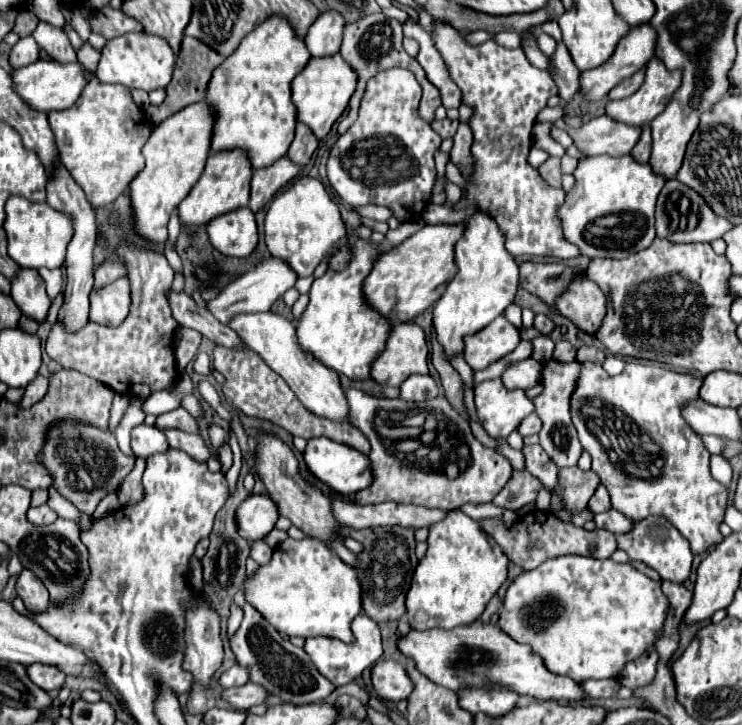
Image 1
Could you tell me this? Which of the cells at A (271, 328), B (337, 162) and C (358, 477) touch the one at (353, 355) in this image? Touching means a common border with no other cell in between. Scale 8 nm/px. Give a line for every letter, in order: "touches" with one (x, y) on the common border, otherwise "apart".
A: touches (310, 354)
B: apart
C: apart

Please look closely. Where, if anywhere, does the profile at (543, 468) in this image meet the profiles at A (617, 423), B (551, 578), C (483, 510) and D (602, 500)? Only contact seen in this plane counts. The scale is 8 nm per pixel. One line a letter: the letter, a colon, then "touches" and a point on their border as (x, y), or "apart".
A: apart
B: apart
C: apart
D: apart

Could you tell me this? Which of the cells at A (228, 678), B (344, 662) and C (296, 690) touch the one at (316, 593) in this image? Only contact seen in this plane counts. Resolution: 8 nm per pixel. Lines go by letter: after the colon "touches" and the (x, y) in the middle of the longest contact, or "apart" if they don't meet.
A: apart
B: touches (339, 639)
C: touches (266, 620)

